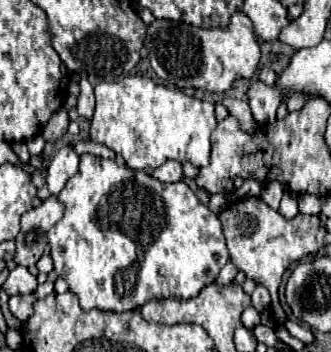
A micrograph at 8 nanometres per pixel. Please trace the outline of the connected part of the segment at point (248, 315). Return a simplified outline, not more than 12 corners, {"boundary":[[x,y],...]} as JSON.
{"boundary":[[246,308],[242,324],[254,328],[260,324],[260,314],[256,308]]}

